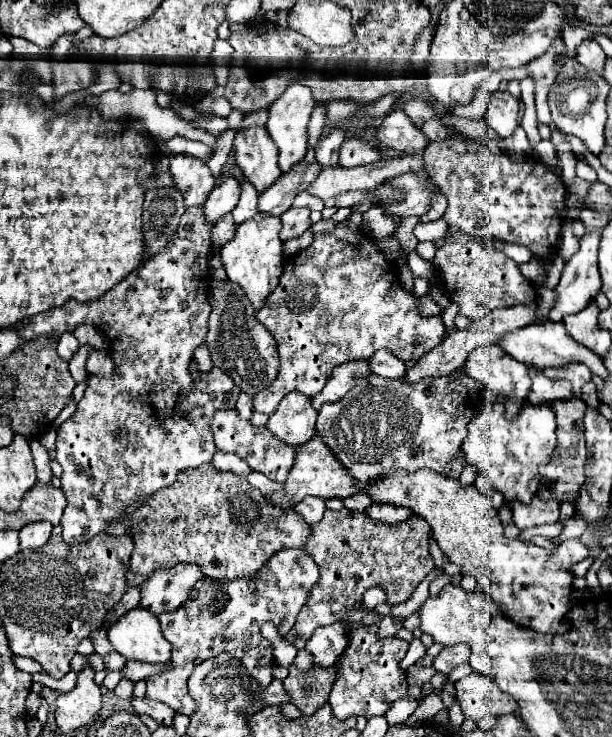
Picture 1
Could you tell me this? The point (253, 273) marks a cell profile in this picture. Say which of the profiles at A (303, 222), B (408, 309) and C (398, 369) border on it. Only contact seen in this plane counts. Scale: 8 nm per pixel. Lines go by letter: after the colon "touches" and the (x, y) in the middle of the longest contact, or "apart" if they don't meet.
A: touches (280, 230)
B: touches (275, 287)
C: apart

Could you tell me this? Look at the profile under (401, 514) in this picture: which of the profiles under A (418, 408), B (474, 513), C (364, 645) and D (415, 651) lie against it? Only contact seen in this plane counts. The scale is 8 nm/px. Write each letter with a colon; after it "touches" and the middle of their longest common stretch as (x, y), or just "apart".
A: apart
B: touches (394, 504)
C: apart
D: apart

